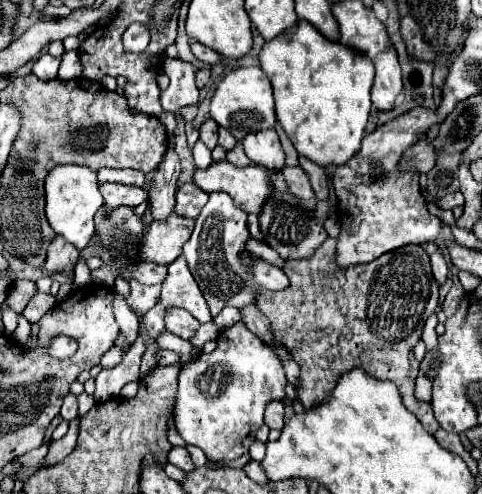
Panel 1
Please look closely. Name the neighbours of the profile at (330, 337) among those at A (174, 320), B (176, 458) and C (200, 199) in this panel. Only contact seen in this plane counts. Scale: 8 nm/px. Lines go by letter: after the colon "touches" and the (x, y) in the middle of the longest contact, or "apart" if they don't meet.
A: apart
B: apart
C: apart

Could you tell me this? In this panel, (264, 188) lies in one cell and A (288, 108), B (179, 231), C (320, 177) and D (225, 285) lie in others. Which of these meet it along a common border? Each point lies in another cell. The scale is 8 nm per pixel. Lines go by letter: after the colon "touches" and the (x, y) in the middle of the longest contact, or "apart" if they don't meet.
A: apart
B: apart
C: apart
D: touches (232, 199)

